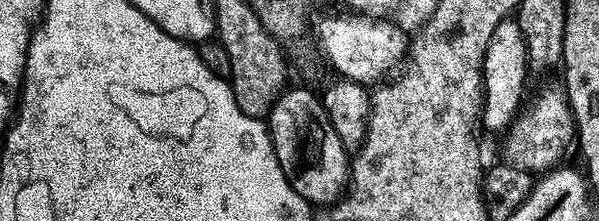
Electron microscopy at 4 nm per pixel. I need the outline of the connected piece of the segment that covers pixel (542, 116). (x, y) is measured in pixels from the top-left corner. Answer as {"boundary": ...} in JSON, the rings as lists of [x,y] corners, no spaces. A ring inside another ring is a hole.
{"boundary":[[[563,92],[557,93],[540,93],[532,101],[532,106],[528,110],[521,112],[519,116],[508,125],[506,135],[508,138],[504,141],[504,153],[509,162],[514,165],[520,166],[522,169],[529,171],[548,171],[553,167],[561,164],[560,156],[568,149],[568,144],[573,144],[574,141],[574,118],[572,109],[568,105],[568,98]]]}

